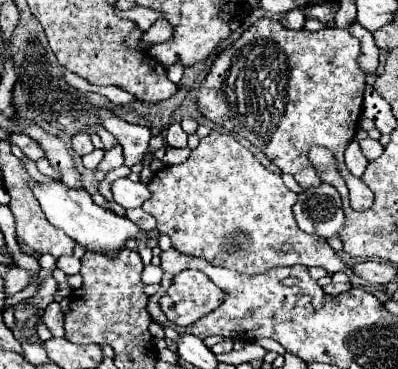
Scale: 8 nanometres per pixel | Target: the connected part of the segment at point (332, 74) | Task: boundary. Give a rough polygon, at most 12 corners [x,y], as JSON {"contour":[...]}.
{"contour":[[264,17],[200,85],[206,119],[260,147],[304,189],[344,165],[366,87],[346,29]]}

